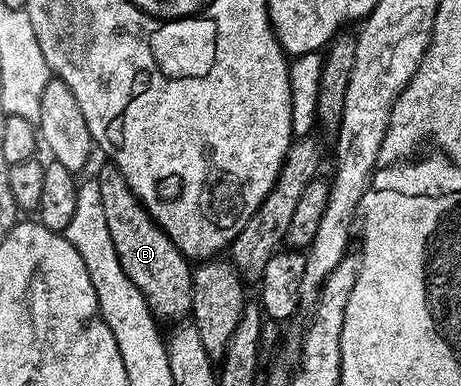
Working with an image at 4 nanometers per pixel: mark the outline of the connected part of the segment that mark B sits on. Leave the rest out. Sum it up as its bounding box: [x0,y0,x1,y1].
[99,185,193,320]

